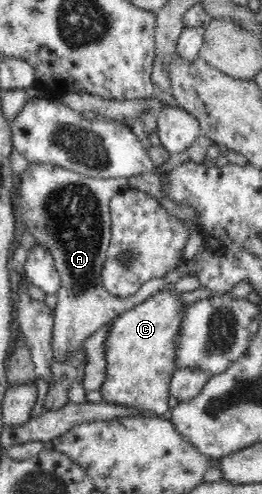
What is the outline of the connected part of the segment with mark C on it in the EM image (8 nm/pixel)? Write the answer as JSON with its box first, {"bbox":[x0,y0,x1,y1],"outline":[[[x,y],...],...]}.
{"bbox":[99,289,187,418],"outline":[[[163,289],[149,299],[124,311],[112,323],[104,341],[106,378],[99,388],[103,403],[130,405],[163,418],[170,408],[169,386],[175,367],[178,331],[187,303],[181,302],[174,289]]]}

